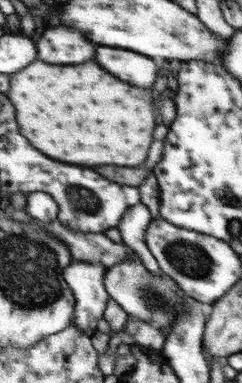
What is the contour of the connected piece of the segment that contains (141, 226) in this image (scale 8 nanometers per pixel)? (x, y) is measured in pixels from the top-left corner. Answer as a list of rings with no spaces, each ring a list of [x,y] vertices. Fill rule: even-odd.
[[[139,203],[127,211],[118,225],[118,229],[123,242],[141,256],[147,269],[155,275],[159,275],[163,274],[160,263],[146,242],[146,231],[153,220],[153,214],[149,213],[149,207]]]

